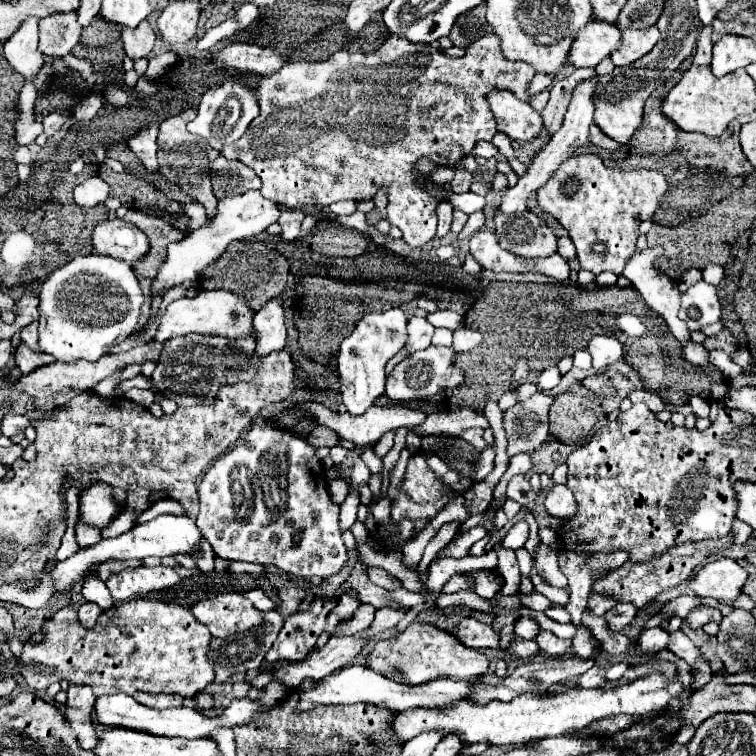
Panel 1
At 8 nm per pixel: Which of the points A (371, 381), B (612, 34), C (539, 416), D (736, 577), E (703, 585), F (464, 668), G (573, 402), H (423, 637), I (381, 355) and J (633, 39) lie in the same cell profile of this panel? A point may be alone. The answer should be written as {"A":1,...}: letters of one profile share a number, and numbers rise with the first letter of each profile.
{"A":1,"B":2,"C":3,"D":4,"E":4,"F":5,"G":6,"H":5,"I":1,"J":7}

